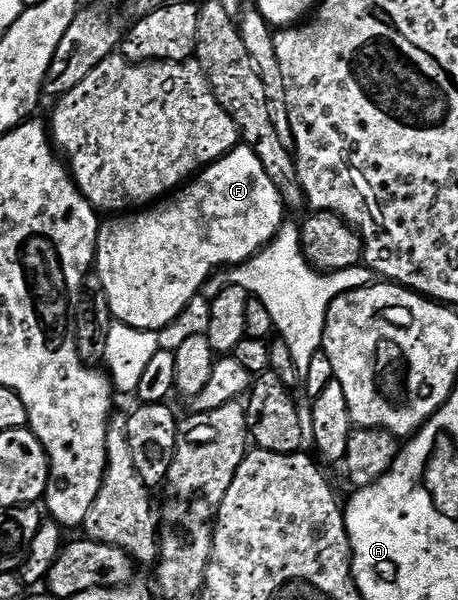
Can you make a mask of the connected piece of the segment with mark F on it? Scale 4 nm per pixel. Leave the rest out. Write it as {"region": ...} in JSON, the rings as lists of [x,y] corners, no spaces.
{"region":[[[238,144],[234,150],[224,154],[219,160],[215,160],[211,165],[205,167],[196,176],[189,179],[172,194],[160,199],[156,204],[142,209],[140,212],[129,212],[124,216],[113,216],[108,220],[102,221],[97,232],[97,253],[95,255],[95,272],[101,281],[103,292],[109,301],[109,310],[112,312],[116,321],[127,324],[131,328],[140,330],[159,331],[171,324],[173,320],[191,303],[193,297],[202,293],[205,289],[205,281],[214,277],[218,273],[220,266],[228,267],[230,264],[246,262],[248,258],[254,258],[267,243],[272,242],[276,234],[281,230],[286,221],[287,211],[283,200],[279,196],[279,188],[271,184],[271,176],[267,176],[263,164],[259,164],[259,156],[251,152],[251,148],[244,144]]]}

